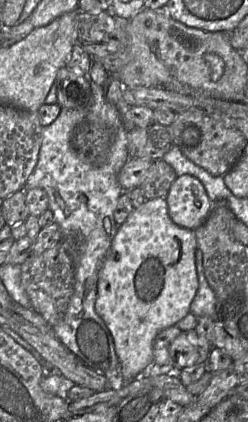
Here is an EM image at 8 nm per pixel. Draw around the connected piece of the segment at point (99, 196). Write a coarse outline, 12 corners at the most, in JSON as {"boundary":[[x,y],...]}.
{"boundary":[[88,109],[43,127],[34,171],[75,268],[59,340],[91,369],[119,366],[95,310],[118,231],[117,170],[72,145]]}

